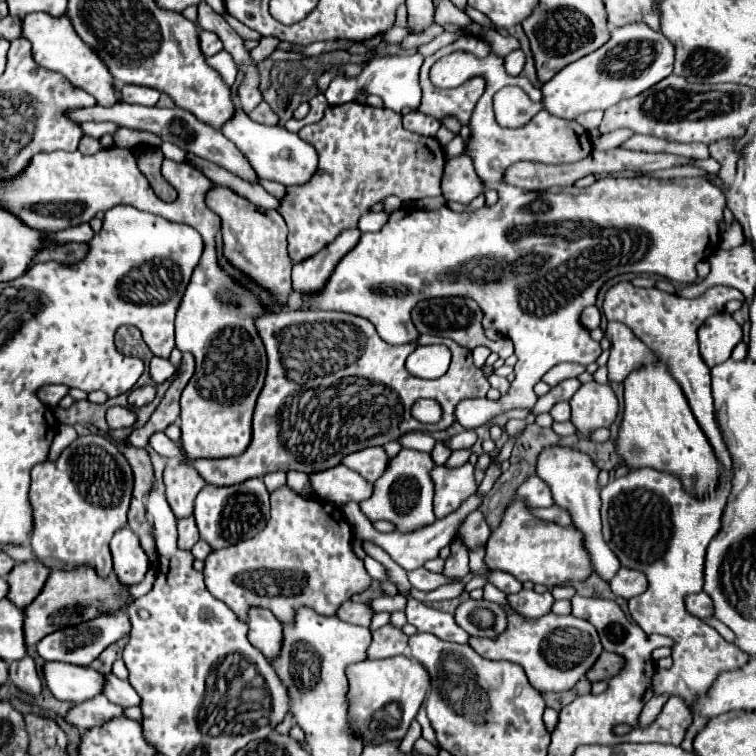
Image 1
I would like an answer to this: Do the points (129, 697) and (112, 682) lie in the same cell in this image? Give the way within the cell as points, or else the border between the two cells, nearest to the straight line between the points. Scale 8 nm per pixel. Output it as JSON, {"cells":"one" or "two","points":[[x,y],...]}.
{"cells":"one","points":[[121,690]]}

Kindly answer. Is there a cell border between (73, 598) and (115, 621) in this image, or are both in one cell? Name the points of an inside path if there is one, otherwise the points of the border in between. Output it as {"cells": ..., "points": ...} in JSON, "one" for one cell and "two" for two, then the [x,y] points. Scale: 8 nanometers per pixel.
{"cells":"two","points":[[36,645],[44,636],[59,629],[85,623],[85,621],[98,617],[101,613],[108,613],[118,608],[126,608]]}

